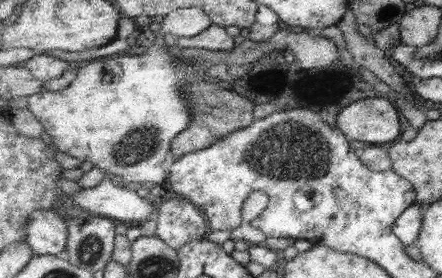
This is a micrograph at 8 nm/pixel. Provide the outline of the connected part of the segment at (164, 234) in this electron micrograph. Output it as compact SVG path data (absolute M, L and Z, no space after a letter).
M171 198L158 210L155 235L176 250L197 241L210 231L206 217L191 200Z

